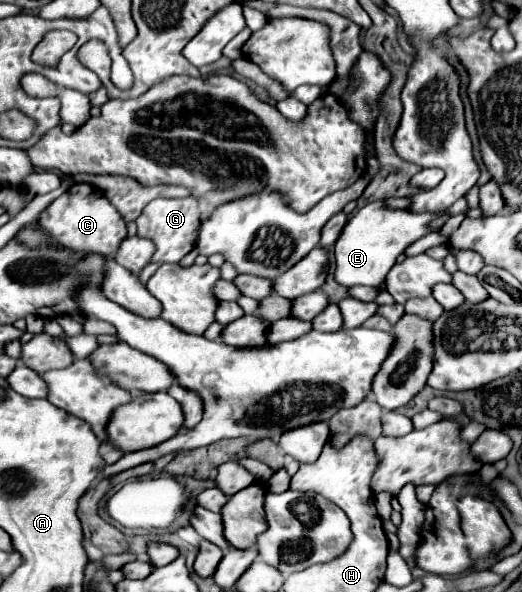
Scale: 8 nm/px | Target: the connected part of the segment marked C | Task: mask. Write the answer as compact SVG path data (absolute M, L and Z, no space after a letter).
M75 183L71 185L61 197L57 197L41 215L39 223L55 235L55 241L61 243L63 247L71 247L75 251L91 251L91 253L101 253L101 255L113 255L117 245L123 241L127 235L125 221L117 213L117 209L107 201L107 197L85 183Z

